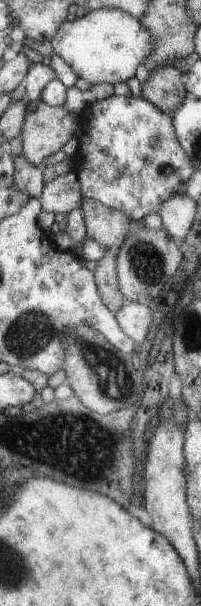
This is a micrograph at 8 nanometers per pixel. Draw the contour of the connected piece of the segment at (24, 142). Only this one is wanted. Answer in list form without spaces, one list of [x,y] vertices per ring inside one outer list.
[[[40,99],[26,102],[19,134],[21,154],[29,164],[39,164],[43,158],[57,152],[71,138],[71,132],[77,132],[77,122],[64,105],[49,106]]]

